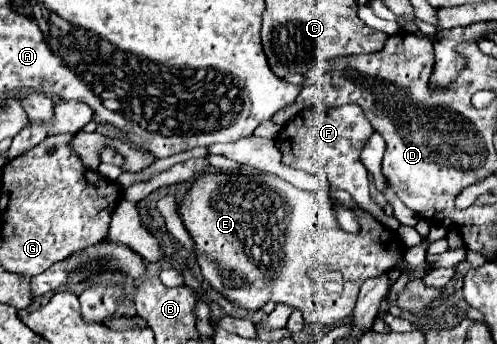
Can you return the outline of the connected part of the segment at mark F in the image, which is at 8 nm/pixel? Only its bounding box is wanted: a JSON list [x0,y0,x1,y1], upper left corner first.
[277,104,399,230]

